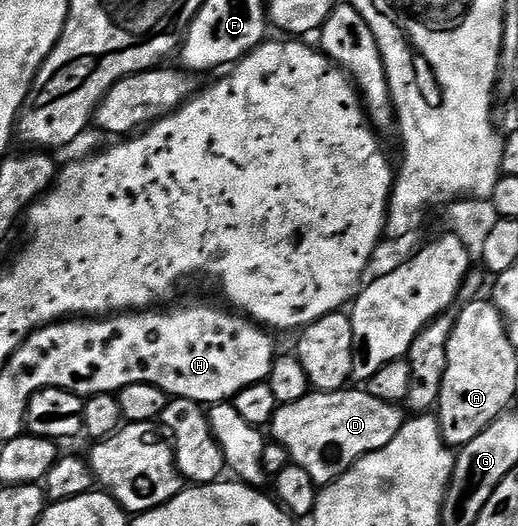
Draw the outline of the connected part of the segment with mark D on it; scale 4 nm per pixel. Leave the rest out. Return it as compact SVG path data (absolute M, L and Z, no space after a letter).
M346 386L339 392L310 391L309 395L299 402L278 406L273 415L272 439L277 440L279 446L286 448L290 461L303 466L303 470L307 470L307 474L311 474L311 478L318 486L338 480L352 464L359 462L359 458L363 458L375 450L383 450L383 446L387 446L387 442L391 442L391 438L395 438L395 434L399 434L399 430L407 419L406 413L398 405L383 402L372 396L370 392L366 392L360 387L357 387L358 389L353 387L357 386Z

